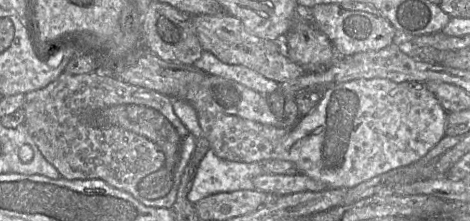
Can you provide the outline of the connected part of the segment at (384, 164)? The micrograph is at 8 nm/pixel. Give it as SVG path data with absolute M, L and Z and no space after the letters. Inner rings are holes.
M386 78L354 79L328 88L316 108L309 114L301 116L294 127L289 129L286 137L272 152L271 159L292 162L298 168L299 173L305 174L306 176L325 184L327 188L351 189L378 175L396 168L408 166L424 157L444 136L446 136L445 127L447 115L448 113L440 105L435 95L427 88L425 82L394 82Z

